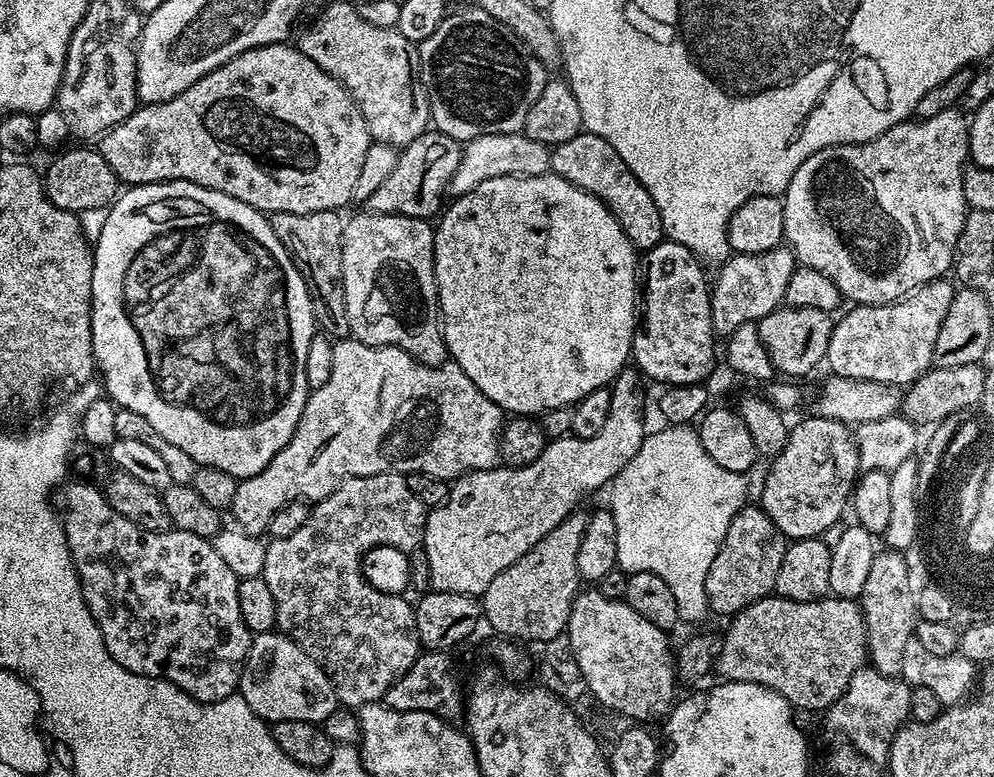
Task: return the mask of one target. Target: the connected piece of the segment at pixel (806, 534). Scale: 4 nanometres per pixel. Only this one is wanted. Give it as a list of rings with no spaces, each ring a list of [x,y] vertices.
[[[817,414],[810,415],[809,420],[791,425],[788,441],[781,452],[771,461],[772,469],[764,480],[764,489],[760,492],[759,507],[778,526],[778,530],[789,541],[811,540],[823,537],[827,528],[832,528],[846,512],[850,504],[852,489],[861,475],[860,455],[854,439],[854,432],[849,425],[838,420],[831,420]]]

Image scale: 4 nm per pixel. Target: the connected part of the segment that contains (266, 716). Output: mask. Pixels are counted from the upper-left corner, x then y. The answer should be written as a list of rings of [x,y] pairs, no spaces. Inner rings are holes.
[[[276,630],[253,637],[238,692],[259,717],[271,723],[298,720],[320,724],[338,706],[328,675],[292,639]]]

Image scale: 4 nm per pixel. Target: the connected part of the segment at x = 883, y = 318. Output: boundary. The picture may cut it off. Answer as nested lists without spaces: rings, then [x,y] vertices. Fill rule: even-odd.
[[[941,278],[939,280],[931,280],[928,284],[923,284],[922,287],[917,288],[915,292],[909,292],[902,300],[894,300],[890,304],[856,304],[848,313],[845,314],[841,320],[837,319],[832,325],[832,333],[830,334],[830,346],[828,347],[828,354],[826,357],[827,367],[832,367],[831,371],[838,376],[844,376],[847,379],[866,379],[870,382],[880,382],[892,384],[897,386],[907,386],[912,381],[917,380],[918,377],[923,376],[929,368],[933,367],[932,355],[935,350],[935,342],[938,339],[940,327],[943,320],[946,318],[948,309],[952,302],[954,295],[954,288],[947,284],[947,279]]]

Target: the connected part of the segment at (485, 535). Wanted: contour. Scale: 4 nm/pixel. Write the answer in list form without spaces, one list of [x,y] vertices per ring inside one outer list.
[[[625,370],[612,381],[612,401],[610,415],[606,417],[606,426],[602,426],[602,434],[594,434],[594,438],[578,438],[573,435],[561,436],[549,442],[546,450],[530,466],[509,468],[497,466],[483,468],[477,472],[465,472],[449,487],[448,496],[443,504],[431,509],[424,521],[424,538],[422,551],[428,559],[426,579],[438,592],[453,592],[467,596],[483,597],[486,586],[502,574],[522,554],[529,552],[546,534],[558,526],[572,512],[581,507],[580,504],[591,492],[600,487],[611,485],[624,467],[638,454],[646,435],[644,428],[644,392],[640,389],[642,376],[639,371]]]

